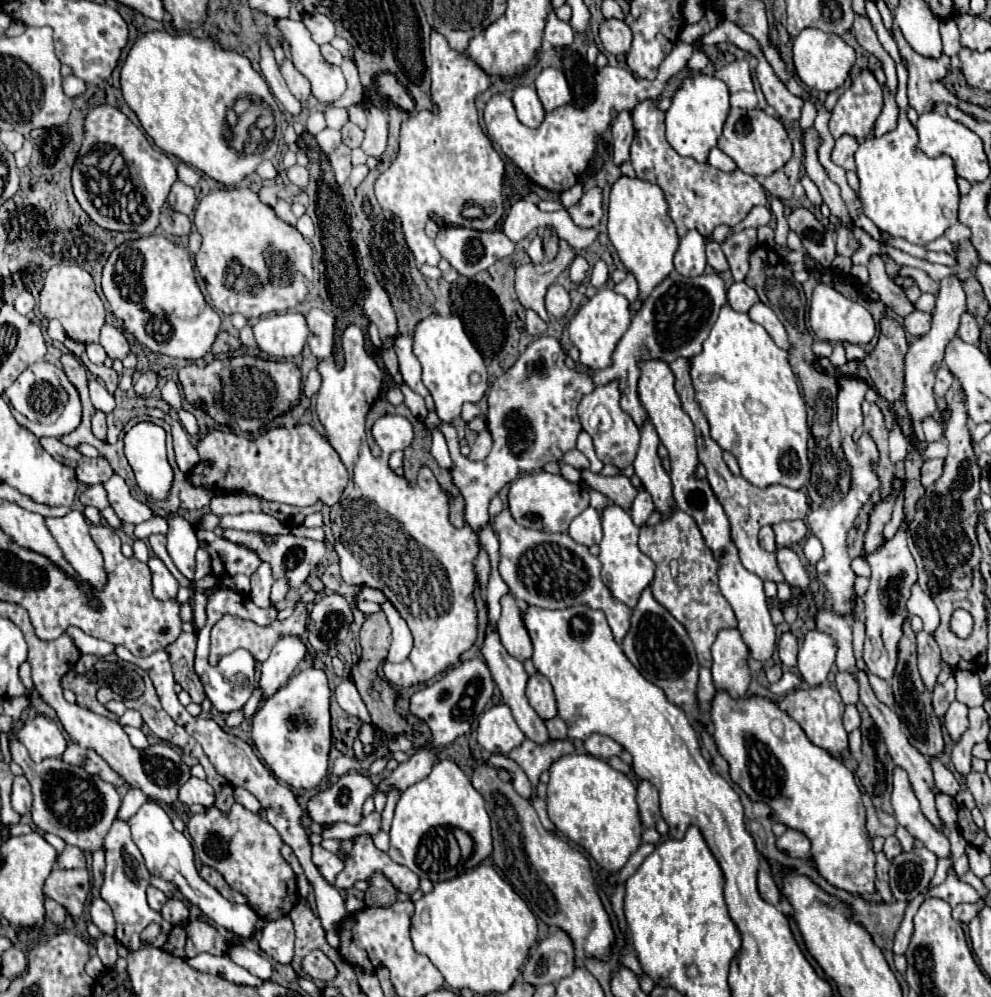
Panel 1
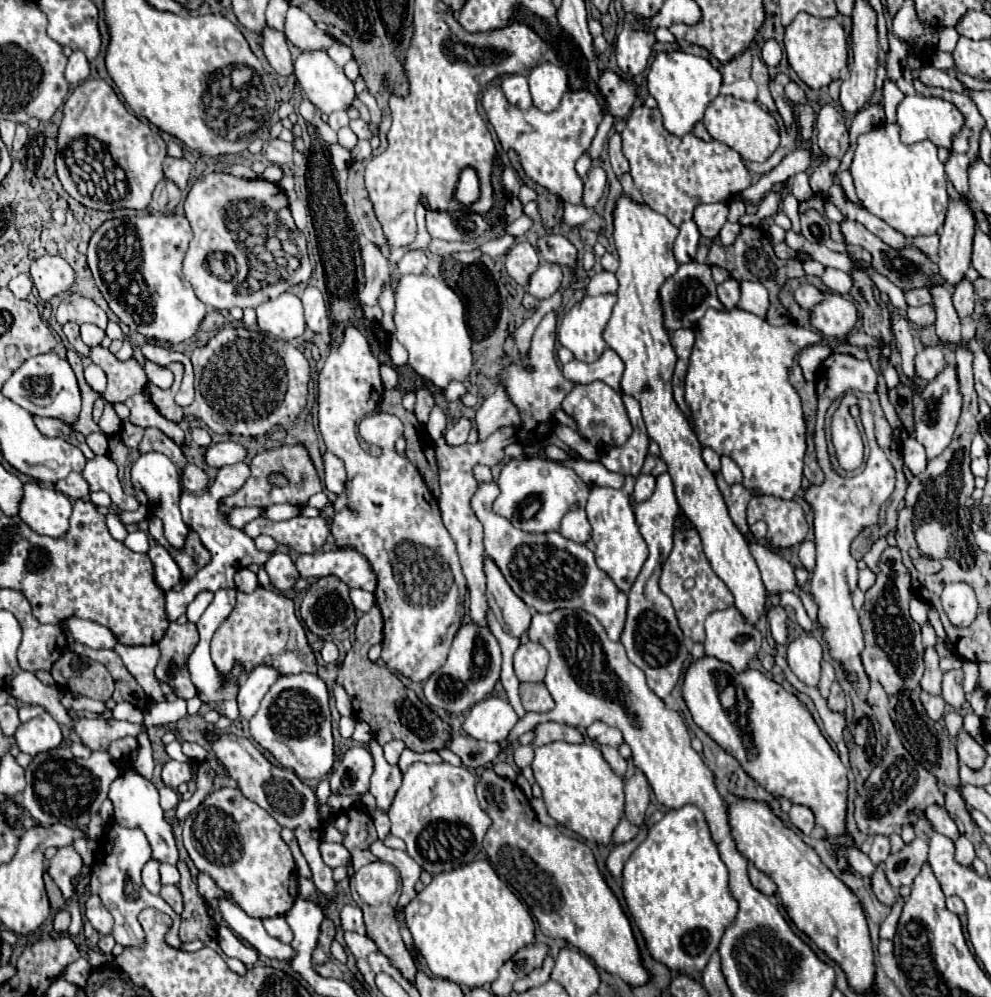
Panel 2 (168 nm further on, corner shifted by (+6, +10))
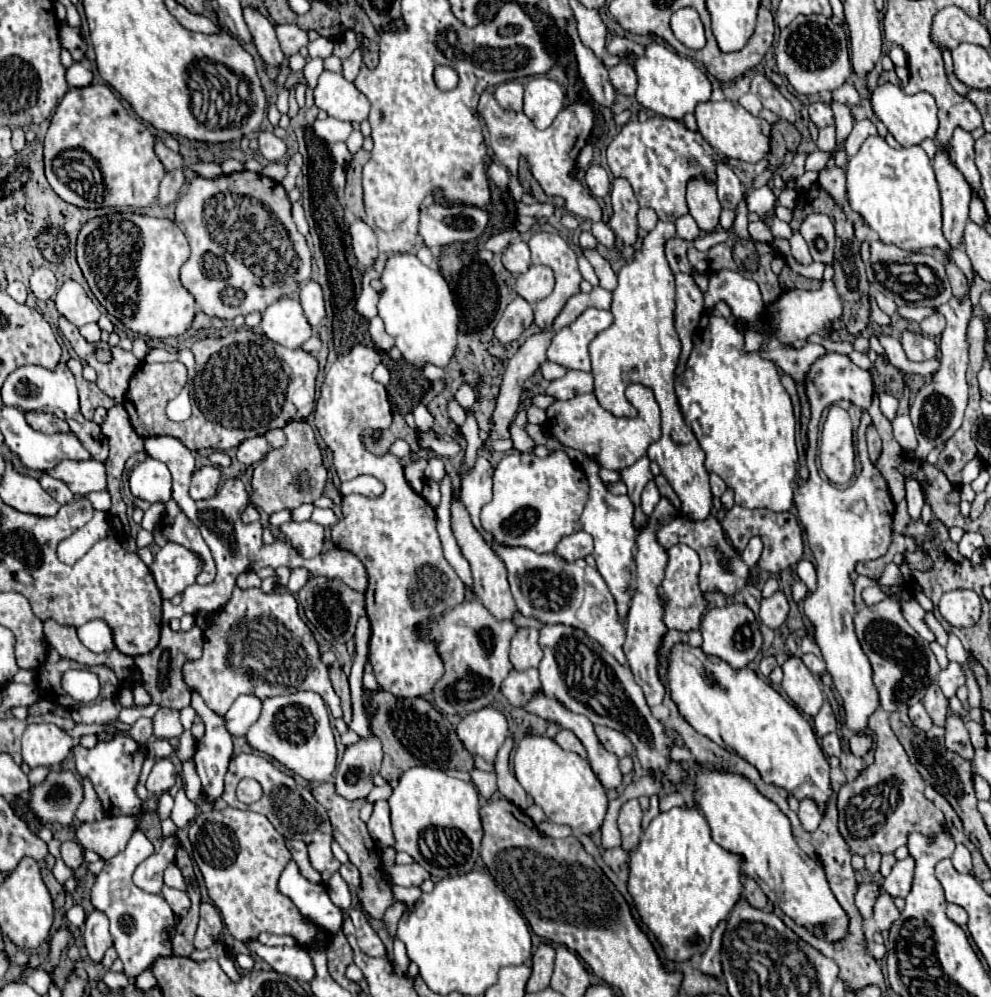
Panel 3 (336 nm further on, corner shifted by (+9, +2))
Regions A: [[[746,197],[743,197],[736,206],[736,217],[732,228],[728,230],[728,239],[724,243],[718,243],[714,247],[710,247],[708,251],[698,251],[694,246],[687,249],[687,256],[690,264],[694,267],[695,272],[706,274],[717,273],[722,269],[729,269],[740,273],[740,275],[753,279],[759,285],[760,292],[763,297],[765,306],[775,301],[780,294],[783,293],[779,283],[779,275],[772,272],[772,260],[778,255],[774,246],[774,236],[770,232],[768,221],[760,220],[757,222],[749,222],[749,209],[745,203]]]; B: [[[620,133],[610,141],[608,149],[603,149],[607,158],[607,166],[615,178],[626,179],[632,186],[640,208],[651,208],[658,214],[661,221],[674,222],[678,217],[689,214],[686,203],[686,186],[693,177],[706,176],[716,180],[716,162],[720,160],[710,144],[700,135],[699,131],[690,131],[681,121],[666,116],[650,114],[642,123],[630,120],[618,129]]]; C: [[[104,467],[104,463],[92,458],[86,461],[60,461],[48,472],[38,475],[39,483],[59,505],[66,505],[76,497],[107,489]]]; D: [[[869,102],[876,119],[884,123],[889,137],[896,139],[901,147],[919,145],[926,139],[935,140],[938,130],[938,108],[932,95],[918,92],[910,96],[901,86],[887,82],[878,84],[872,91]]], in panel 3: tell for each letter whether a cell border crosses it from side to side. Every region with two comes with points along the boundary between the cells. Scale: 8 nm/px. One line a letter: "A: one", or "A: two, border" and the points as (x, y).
A: two, border (749, 222), (746, 228), (748, 233), (755, 240), (770, 244)
B: one
C: two, border (47, 472), (54, 478), (61, 480), (75, 497)
D: one

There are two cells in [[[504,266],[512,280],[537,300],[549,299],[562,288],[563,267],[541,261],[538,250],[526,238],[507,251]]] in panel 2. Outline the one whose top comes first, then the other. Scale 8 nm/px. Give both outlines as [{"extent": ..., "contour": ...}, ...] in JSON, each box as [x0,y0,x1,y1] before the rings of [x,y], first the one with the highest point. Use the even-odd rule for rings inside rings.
[{"extent":[504,238,540,290],"contour":[[[526,238],[519,241],[507,251],[504,260],[506,272],[512,280],[526,290],[530,277],[537,271],[540,264],[540,255]]]},{"extent":[528,261,563,300],"contour":[[[541,261],[539,267],[530,277],[528,289],[537,300],[549,299],[562,288],[563,267],[550,261]]]}]

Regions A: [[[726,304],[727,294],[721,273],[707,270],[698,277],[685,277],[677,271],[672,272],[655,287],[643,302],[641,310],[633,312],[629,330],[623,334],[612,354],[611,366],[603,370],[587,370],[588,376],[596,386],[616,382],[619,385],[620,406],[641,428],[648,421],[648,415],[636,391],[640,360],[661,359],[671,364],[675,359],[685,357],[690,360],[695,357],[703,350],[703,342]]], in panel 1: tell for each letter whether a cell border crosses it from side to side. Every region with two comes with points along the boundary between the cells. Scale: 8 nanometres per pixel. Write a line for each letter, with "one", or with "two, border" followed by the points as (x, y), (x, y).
A: one

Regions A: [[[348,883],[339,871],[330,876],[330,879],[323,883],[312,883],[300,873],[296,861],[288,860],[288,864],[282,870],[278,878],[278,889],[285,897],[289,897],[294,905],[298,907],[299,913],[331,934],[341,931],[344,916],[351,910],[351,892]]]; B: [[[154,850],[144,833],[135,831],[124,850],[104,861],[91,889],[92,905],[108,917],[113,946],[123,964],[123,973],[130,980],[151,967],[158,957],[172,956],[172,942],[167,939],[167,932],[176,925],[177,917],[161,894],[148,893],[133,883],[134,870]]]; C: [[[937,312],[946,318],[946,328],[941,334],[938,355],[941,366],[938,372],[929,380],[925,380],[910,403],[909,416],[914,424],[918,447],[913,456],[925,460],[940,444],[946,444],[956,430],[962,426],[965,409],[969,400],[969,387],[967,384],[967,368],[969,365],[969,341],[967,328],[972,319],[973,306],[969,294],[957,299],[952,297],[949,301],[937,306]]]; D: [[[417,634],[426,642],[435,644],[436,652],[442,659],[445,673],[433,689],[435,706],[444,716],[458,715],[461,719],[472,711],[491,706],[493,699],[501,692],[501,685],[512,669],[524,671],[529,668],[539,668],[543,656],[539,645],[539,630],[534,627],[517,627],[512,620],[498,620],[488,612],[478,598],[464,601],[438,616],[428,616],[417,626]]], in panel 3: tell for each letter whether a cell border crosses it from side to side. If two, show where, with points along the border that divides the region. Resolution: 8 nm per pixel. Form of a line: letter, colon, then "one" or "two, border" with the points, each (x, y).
A: two, border (325, 884), (324, 886), (329, 898), (346, 913)
B: one
C: one
D: two, border (517, 627), (511, 637), (508, 654), (509, 661), (513, 667)

